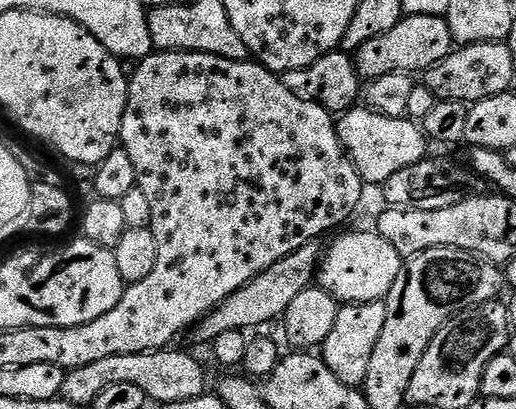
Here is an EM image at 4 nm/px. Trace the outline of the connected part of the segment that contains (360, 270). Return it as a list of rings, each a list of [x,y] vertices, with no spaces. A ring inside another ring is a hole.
[[[377,230],[346,232],[339,234],[344,234],[344,236],[337,237],[331,245],[329,243],[326,245],[323,258],[319,262],[318,287],[324,288],[329,295],[343,304],[360,304],[374,300],[386,301],[393,282],[397,282],[397,274],[401,274],[405,263],[404,257],[399,256],[397,250],[393,250],[393,246],[389,246],[389,242],[385,242],[385,238],[381,238],[381,234]]]

